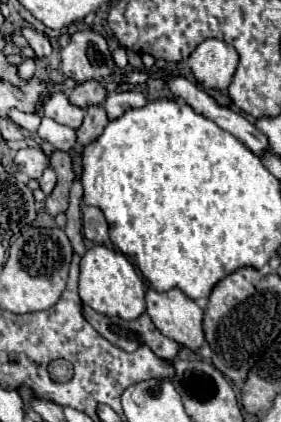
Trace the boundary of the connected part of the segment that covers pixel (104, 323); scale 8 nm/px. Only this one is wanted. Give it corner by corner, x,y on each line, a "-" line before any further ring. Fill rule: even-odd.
83,306
83,316
103,338
107,338
111,344
119,346
125,352
135,352
139,346
147,344
159,358
173,360
181,348
179,344
175,344
175,340
163,336
147,314
127,322
119,316
109,318
89,306

